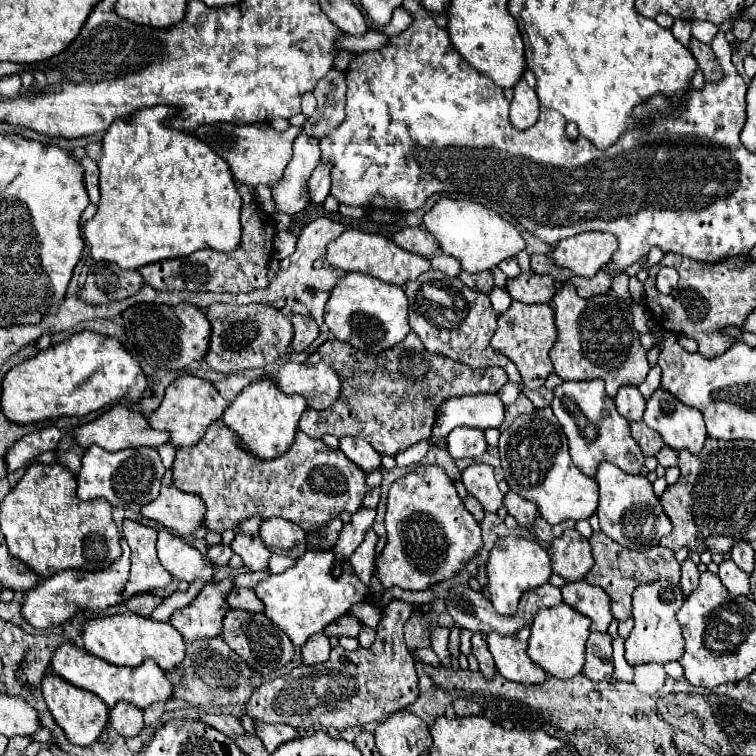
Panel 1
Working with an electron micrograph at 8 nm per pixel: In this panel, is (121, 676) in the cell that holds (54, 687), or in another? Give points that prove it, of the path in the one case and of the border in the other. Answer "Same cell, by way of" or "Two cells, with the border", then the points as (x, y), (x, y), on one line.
Two cells, with the border (50, 671), (67, 680), (71, 685), (96, 694), (100, 700), (103, 700), (103, 705), (106, 705), (109, 709)

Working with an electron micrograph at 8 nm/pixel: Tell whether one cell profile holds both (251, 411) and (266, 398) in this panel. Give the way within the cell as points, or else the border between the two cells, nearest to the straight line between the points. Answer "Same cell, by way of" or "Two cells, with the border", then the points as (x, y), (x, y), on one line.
Same cell, by way of (260, 405)

